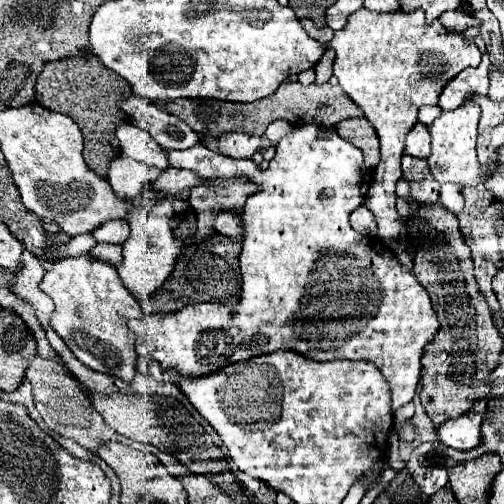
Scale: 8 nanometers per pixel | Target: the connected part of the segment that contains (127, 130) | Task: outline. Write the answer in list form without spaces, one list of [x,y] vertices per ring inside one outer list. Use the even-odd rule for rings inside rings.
[[[127,122],[121,127],[117,127],[115,135],[119,137],[121,153],[125,157],[131,157],[135,161],[143,161],[143,163],[159,167],[159,169],[167,167],[165,153],[161,149],[157,149],[159,145],[151,139],[149,133],[145,133],[142,129]]]

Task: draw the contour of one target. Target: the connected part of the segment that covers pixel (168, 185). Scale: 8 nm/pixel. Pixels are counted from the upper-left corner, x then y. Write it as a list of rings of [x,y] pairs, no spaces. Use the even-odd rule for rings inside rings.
[[[165,169],[165,173],[153,181],[153,189],[167,193],[167,195],[177,195],[181,191],[189,191],[189,187],[195,187],[199,183],[199,175],[193,171],[185,169]]]

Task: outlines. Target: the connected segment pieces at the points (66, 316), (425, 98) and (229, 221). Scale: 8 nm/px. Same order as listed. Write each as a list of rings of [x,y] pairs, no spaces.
[[[91,255],[61,259],[47,267],[39,287],[55,303],[51,329],[65,341],[71,353],[93,371],[131,383],[137,371],[137,353],[127,321],[143,317],[143,311],[137,299],[123,287],[115,267]]]
[[[365,7],[349,15],[347,25],[341,31],[335,31],[329,47],[337,53],[333,75],[339,79],[343,91],[363,109],[381,139],[381,163],[373,171],[365,207],[369,207],[377,219],[377,237],[391,243],[393,239],[399,239],[401,231],[395,209],[395,187],[403,177],[401,159],[405,137],[419,121],[419,107],[437,105],[439,93],[455,75],[465,67],[479,67],[481,51],[475,39],[465,39],[461,33],[445,29],[439,19],[427,25],[423,11],[405,13],[397,9],[377,13]]]
[[[219,213],[215,217],[215,225],[217,225],[217,233],[233,239],[233,241],[241,241],[241,219],[233,213]]]

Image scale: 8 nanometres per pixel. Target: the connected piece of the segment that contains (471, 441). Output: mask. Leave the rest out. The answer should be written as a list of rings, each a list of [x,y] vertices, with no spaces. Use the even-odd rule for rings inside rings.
[[[463,415],[459,419],[449,419],[435,429],[437,437],[457,451],[471,451],[481,445],[481,423],[483,415]]]

